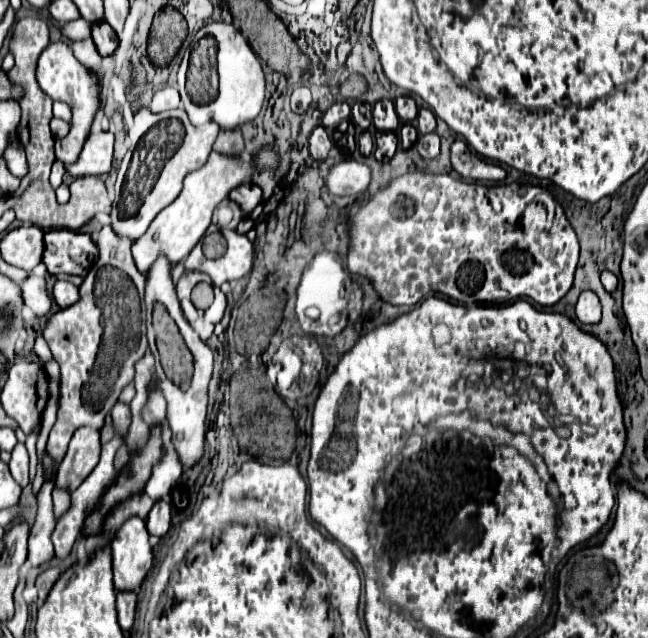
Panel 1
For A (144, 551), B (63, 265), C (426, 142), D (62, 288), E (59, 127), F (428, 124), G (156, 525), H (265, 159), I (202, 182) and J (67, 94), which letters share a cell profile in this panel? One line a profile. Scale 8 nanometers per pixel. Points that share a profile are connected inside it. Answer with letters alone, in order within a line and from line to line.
A
B
C
D
E
F
G
H I
J

